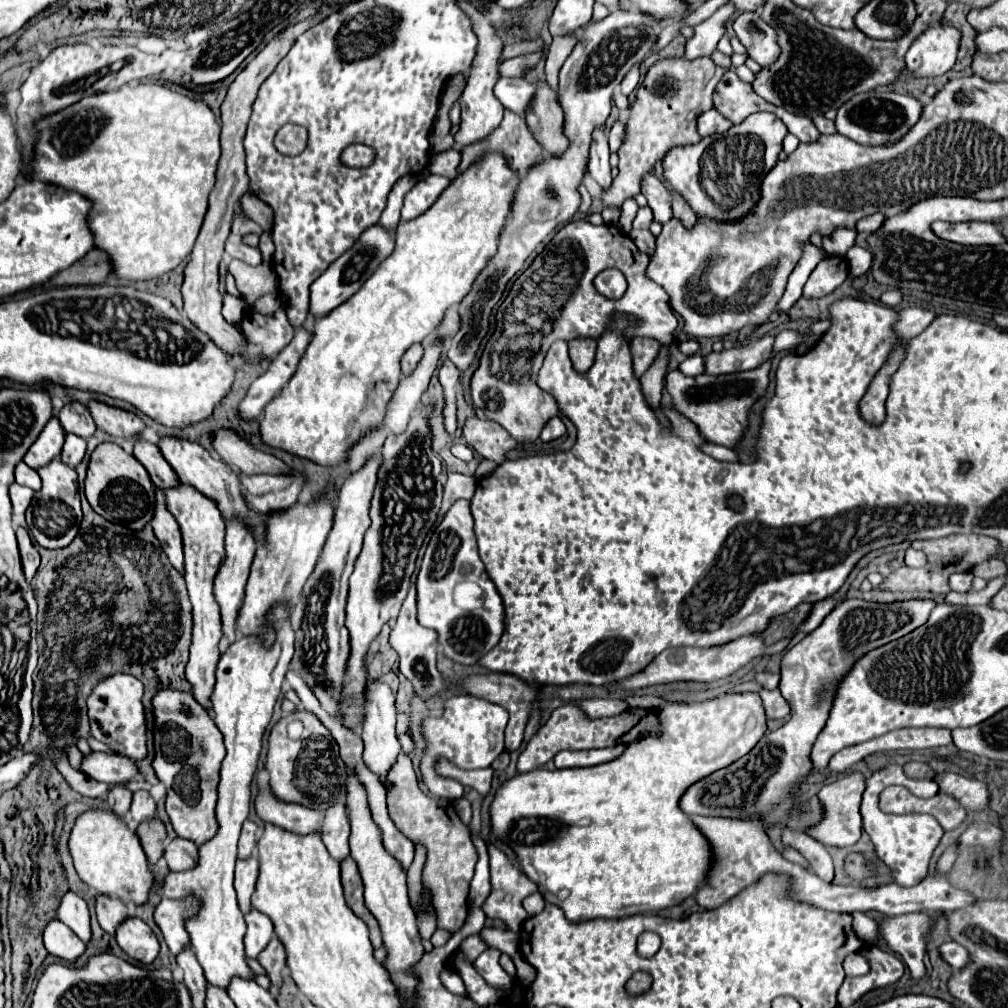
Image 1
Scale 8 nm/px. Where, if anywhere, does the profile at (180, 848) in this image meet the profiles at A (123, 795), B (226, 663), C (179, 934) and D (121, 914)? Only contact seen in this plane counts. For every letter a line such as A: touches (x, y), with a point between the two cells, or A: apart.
A: apart
B: touches (190, 868)
C: apart
D: apart

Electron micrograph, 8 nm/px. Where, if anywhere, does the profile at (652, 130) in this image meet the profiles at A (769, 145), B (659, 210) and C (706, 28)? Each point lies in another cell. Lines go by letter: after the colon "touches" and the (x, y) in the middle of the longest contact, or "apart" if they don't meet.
A: touches (680, 145)
B: touches (640, 179)
C: touches (695, 57)

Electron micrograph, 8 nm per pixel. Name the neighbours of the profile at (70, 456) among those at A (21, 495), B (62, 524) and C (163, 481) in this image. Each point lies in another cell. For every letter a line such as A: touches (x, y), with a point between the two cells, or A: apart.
A: apart
B: touches (66, 463)
C: apart

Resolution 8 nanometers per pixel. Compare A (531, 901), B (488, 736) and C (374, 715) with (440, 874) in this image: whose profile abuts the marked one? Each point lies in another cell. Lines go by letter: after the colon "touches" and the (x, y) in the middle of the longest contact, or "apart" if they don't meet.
A: apart
B: touches (441, 798)
C: touches (390, 770)

